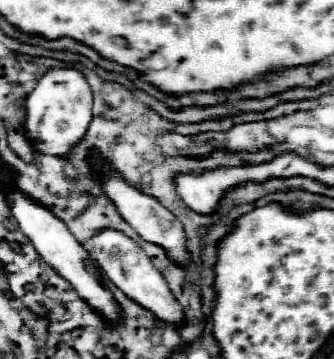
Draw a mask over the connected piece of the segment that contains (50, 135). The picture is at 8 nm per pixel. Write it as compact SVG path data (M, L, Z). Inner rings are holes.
M74 68L48 70L32 94L26 98L24 136L40 154L66 158L70 150L86 136L92 122L92 92L84 76Z

